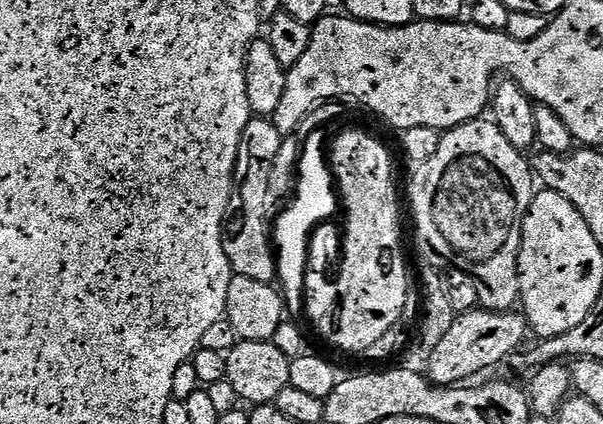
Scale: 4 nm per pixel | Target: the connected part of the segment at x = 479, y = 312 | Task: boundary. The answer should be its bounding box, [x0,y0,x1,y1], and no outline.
[428,308,528,388]

